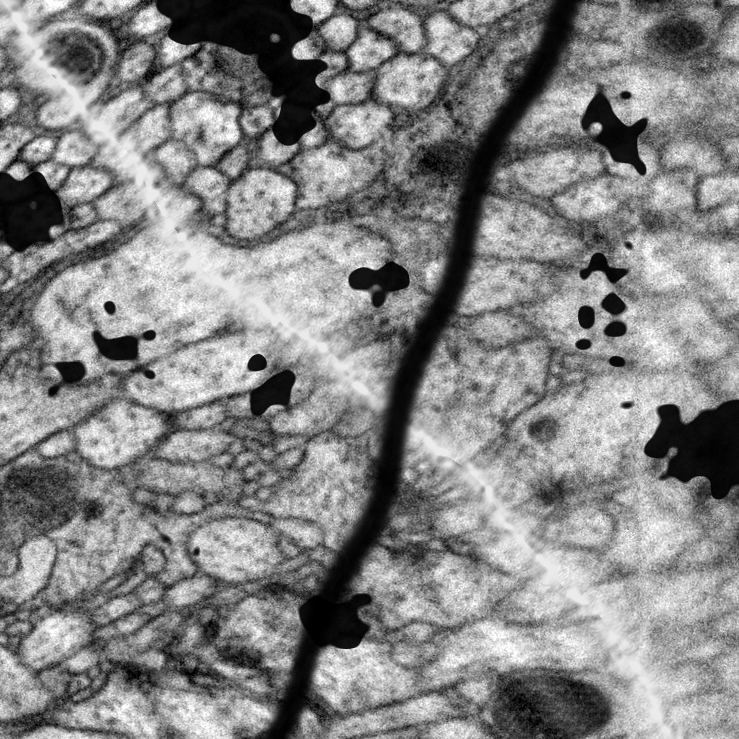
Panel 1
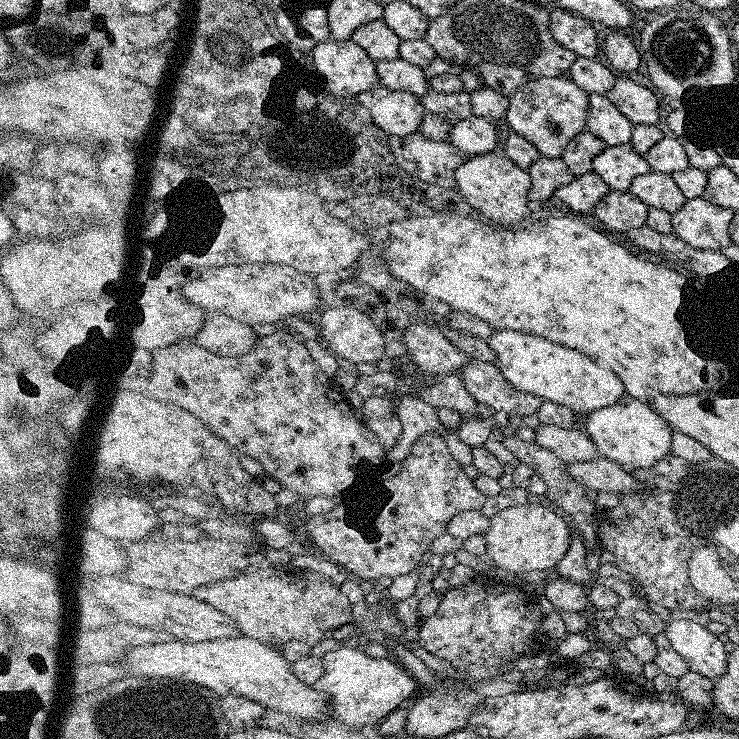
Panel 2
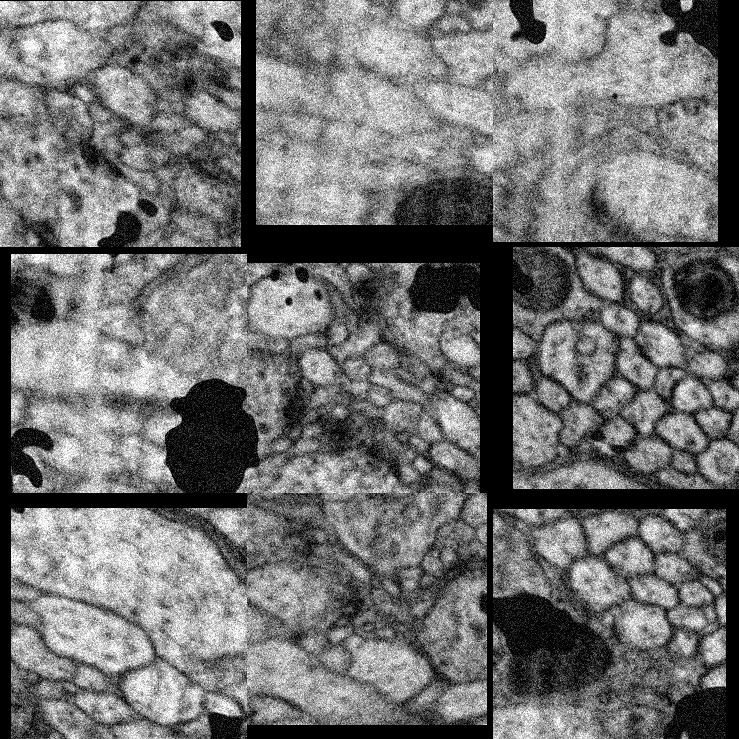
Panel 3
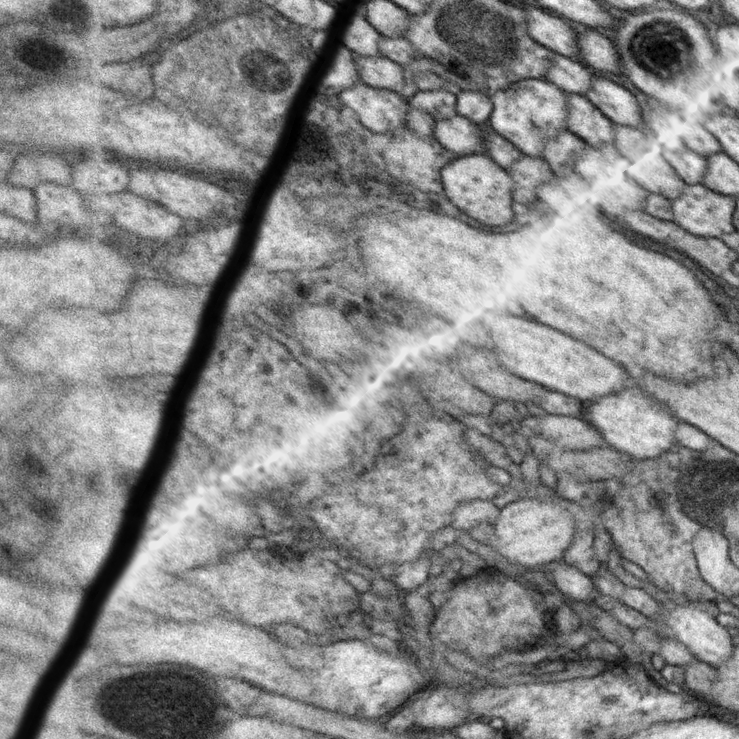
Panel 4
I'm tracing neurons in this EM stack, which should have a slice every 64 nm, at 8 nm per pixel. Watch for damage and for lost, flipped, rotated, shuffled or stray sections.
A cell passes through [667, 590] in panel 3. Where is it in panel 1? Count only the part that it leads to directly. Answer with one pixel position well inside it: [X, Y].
[352, 87]

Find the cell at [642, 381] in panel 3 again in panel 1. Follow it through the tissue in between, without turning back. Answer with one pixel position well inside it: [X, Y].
[151, 130]

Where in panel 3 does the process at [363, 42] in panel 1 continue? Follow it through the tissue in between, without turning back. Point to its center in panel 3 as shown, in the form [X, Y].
[633, 558]

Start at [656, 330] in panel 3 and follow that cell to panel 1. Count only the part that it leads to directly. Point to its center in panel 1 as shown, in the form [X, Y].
[120, 113]

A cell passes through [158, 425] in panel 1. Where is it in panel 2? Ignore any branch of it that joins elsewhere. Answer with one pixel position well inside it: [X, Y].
[635, 436]

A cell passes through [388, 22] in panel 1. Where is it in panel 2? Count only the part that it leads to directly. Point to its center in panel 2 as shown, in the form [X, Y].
[348, 16]

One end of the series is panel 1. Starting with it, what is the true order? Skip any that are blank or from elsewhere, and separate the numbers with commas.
1, 4, 2, 3

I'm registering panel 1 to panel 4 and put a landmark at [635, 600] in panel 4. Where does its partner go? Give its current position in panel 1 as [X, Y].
[115, 610]

